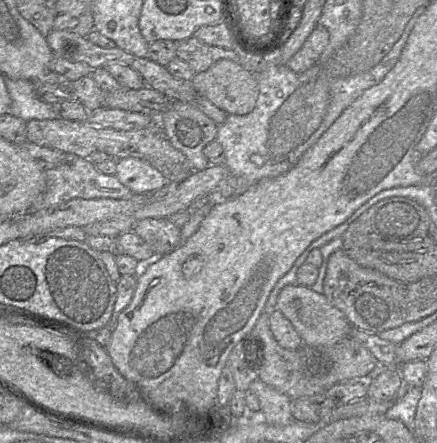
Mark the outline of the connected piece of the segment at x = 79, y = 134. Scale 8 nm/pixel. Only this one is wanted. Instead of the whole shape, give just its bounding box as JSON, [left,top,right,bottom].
[26,118,194,183]

